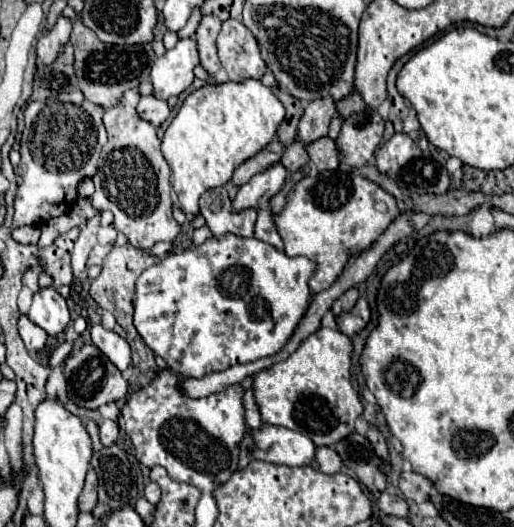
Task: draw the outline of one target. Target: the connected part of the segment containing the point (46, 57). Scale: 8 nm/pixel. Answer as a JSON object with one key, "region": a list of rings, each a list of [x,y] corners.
{"region":[[[59,17],[55,27],[45,31],[39,37],[39,41],[37,41],[37,59],[43,65],[51,65],[63,53],[63,47],[69,41],[69,35],[71,35],[71,21],[65,19],[65,17]]]}

